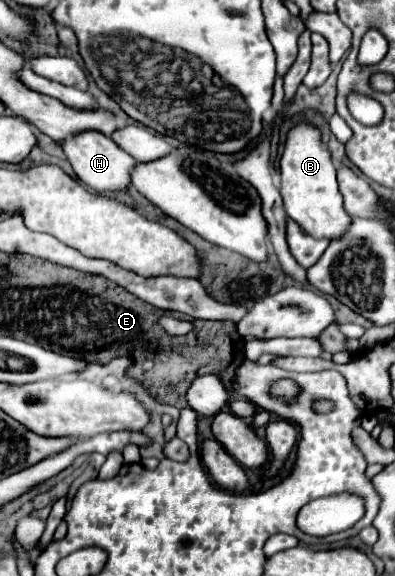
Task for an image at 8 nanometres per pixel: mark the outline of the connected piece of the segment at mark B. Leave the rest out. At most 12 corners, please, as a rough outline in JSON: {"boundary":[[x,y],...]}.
{"boundary":[[310,123],[280,159],[286,213],[308,235],[348,225],[336,167]]}

